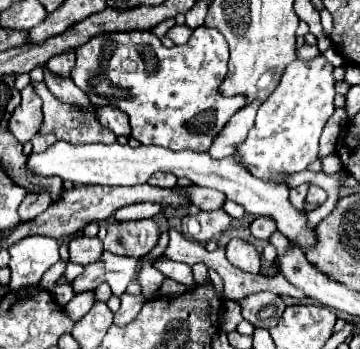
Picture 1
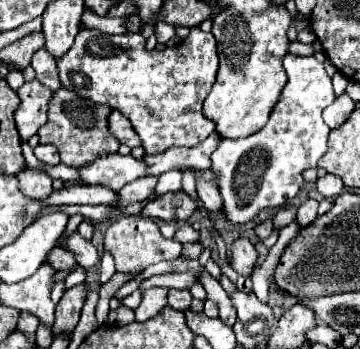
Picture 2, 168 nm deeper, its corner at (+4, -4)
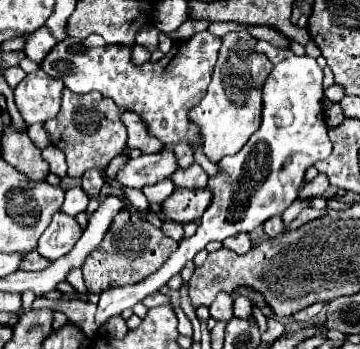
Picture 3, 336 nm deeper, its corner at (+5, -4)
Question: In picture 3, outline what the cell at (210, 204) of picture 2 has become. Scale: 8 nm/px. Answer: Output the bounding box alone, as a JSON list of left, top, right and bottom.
[171,164,209,188]

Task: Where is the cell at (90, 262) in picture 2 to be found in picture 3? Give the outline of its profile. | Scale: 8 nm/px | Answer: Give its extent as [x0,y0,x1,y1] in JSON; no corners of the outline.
[37,210,81,262]

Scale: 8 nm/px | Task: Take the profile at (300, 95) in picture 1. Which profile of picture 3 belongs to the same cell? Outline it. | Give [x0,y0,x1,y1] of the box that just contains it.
[95,40,331,328]

